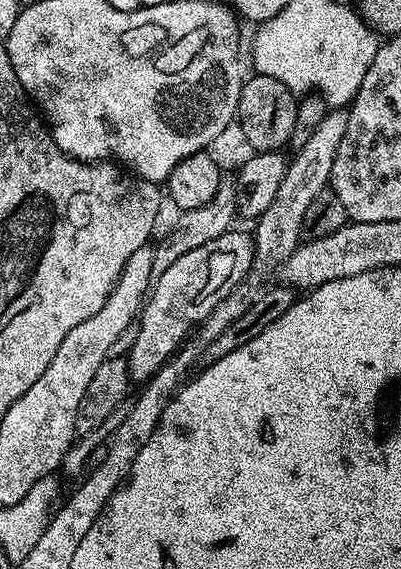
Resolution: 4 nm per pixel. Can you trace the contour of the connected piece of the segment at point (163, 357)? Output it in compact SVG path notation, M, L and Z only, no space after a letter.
M232 229L213 237L213 241L205 241L205 245L185 253L185 257L177 257L169 269L158 272L139 313L137 341L133 341L125 356L132 384L146 384L221 300L250 276L255 266L254 238L248 232L246 235Z

